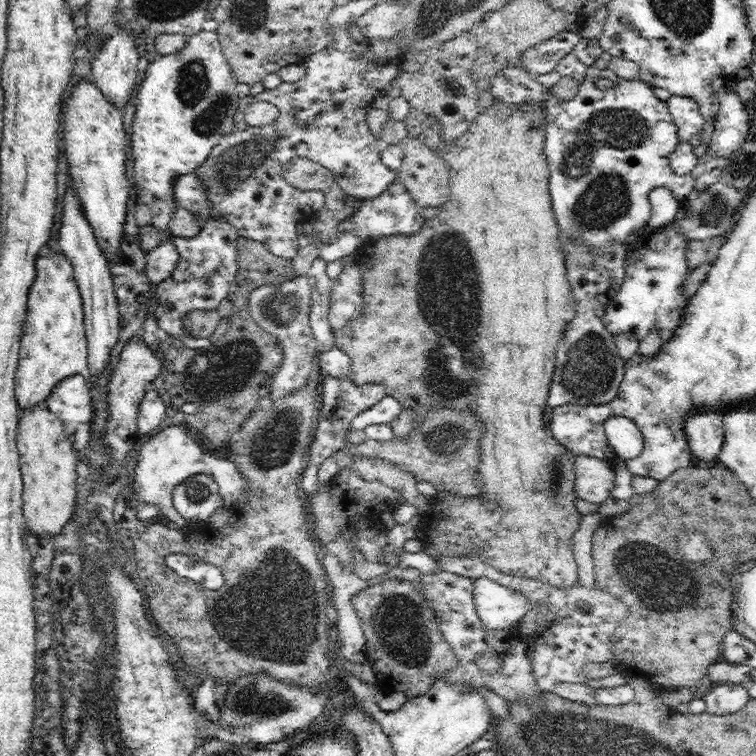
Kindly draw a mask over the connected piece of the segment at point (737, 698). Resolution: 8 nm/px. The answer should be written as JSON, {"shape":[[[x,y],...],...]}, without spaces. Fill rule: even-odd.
{"shape":[[[721,683],[713,686],[702,698],[706,702],[707,713],[728,715],[743,710],[751,696],[740,684]]]}

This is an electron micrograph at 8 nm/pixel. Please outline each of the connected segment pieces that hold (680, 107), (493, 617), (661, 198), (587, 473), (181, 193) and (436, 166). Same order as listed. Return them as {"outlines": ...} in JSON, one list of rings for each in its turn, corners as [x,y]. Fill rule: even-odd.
{"outlines":[[[[676,95],[671,96],[666,104],[677,128],[678,144],[689,141],[694,134],[701,132],[705,120],[696,99]]],[[[486,577],[474,579],[474,604],[481,625],[485,630],[506,630],[512,635],[517,635],[518,624],[530,608],[530,603],[524,595],[516,593],[514,589],[504,587]]],[[[656,186],[649,194],[649,201],[651,204],[651,215],[647,230],[653,231],[658,227],[672,224],[680,206],[672,191],[663,186]]],[[[580,455],[574,460],[576,496],[598,505],[606,502],[614,490],[614,467],[594,457]]],[[[186,173],[175,182],[175,201],[178,205],[187,208],[194,214],[209,215],[211,204],[206,196],[206,189],[203,182],[196,176],[196,173]]],[[[408,135],[398,143],[398,146],[402,149],[403,161],[397,172],[397,179],[406,187],[416,204],[420,208],[443,205],[450,194],[448,163],[434,153],[434,149],[426,146],[419,136]]]]}

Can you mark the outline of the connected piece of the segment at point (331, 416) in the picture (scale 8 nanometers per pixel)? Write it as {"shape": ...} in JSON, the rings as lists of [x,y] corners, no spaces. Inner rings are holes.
{"shape":[[[328,377],[322,380],[320,395],[323,398],[322,409],[318,410],[317,429],[315,437],[308,450],[307,462],[301,477],[302,490],[314,494],[320,488],[318,486],[317,472],[321,464],[330,456],[341,449],[342,441],[346,439],[345,432],[350,429],[351,422],[364,410],[378,404],[387,394],[385,386],[378,383],[366,383],[358,385],[350,380],[350,377]]]}

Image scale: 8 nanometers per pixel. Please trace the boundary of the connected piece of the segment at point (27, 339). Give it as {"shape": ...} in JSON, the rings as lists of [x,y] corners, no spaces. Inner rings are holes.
{"shape":[[[62,254],[36,260],[36,278],[28,294],[24,334],[19,348],[15,395],[25,412],[43,405],[54,386],[64,378],[88,374],[88,343],[84,332],[82,298],[74,278],[72,264]]]}

